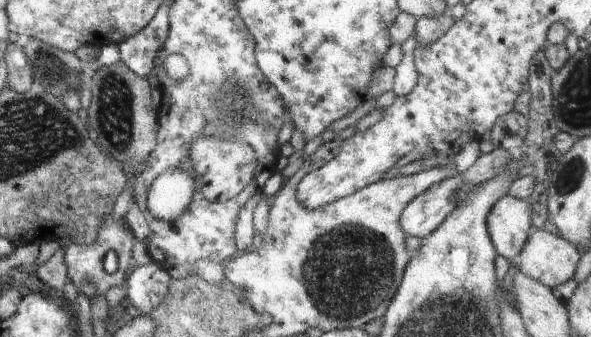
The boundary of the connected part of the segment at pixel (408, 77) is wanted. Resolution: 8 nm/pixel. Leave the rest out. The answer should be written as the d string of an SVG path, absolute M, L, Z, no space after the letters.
M412 34L405 42L403 42L403 61L396 67L396 77L394 80L394 86L392 92L396 97L406 96L414 90L416 81L418 80L418 72L416 72L416 64L414 64L414 50L416 50L418 40L416 40L416 34Z

